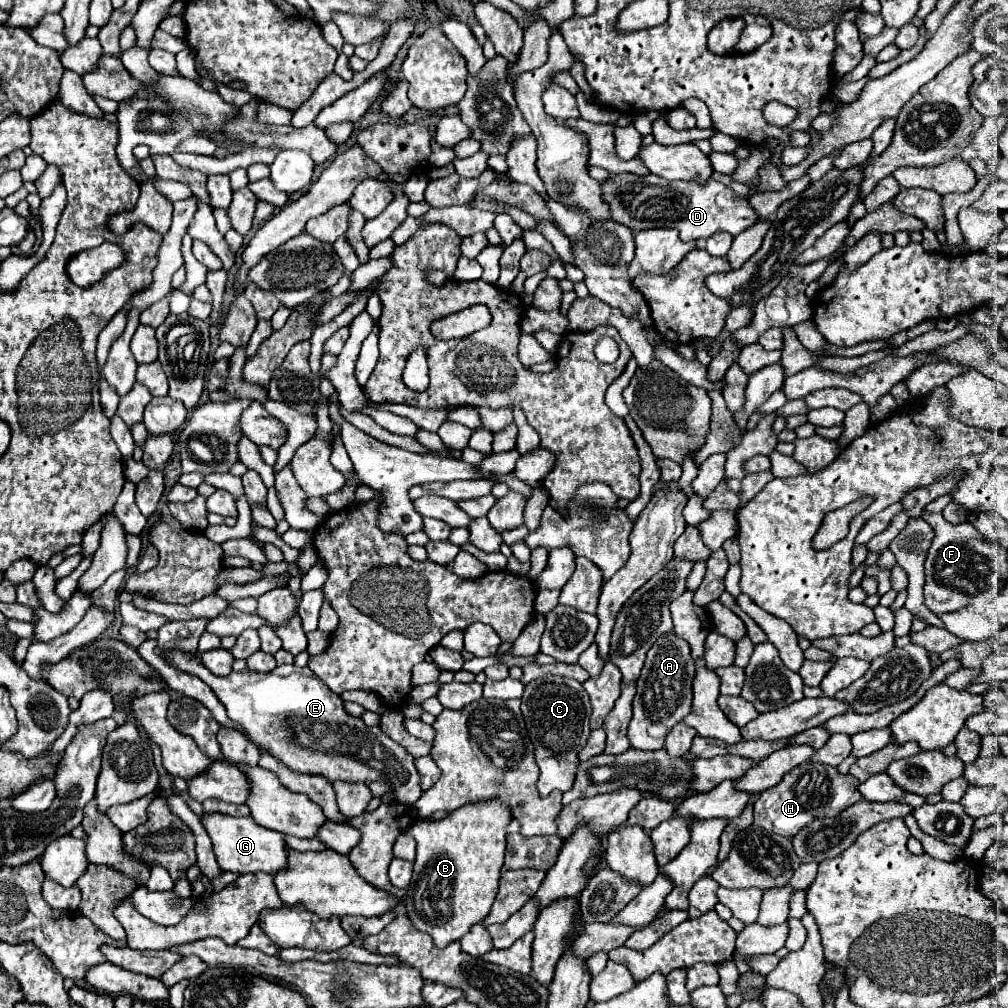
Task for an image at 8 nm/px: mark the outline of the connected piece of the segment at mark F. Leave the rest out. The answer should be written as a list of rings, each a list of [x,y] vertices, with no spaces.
[[[923,511],[921,517],[933,527],[935,539],[925,561],[925,605],[935,613],[951,613],[973,603],[973,597],[989,591],[997,593],[1007,579],[1007,549],[989,543],[971,523],[951,525],[941,513]]]

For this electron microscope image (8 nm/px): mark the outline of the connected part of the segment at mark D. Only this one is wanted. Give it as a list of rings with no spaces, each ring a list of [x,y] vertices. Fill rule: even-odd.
[[[619,173],[601,183],[601,197],[611,209],[611,219],[627,225],[633,233],[655,227],[673,227],[679,231],[681,241],[707,239],[717,231],[737,235],[745,231],[745,227],[759,221],[759,215],[749,209],[747,199],[737,197],[729,187],[713,179],[709,179],[705,185],[695,185],[685,181],[665,181],[653,173]],[[641,181],[645,181],[645,185],[641,185]]]

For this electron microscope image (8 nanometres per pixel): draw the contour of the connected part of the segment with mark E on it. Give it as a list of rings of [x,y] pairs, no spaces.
[[[181,651],[163,657],[171,659],[181,671],[205,681],[225,705],[229,719],[239,723],[257,747],[275,755],[289,769],[305,775],[321,775],[331,783],[385,781],[395,799],[405,805],[415,805],[421,797],[421,773],[415,767],[415,757],[383,735],[379,727],[367,727],[361,717],[349,715],[343,699],[329,691],[309,667],[279,665],[269,673],[231,671],[227,677],[217,677],[197,657]]]

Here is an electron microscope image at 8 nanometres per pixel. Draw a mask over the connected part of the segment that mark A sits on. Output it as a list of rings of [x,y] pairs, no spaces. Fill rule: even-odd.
[[[669,631],[661,635],[647,651],[645,665],[637,679],[637,693],[633,699],[633,719],[629,723],[629,743],[635,749],[661,749],[669,731],[691,713],[691,687],[695,679],[695,663],[691,659],[689,643]]]

